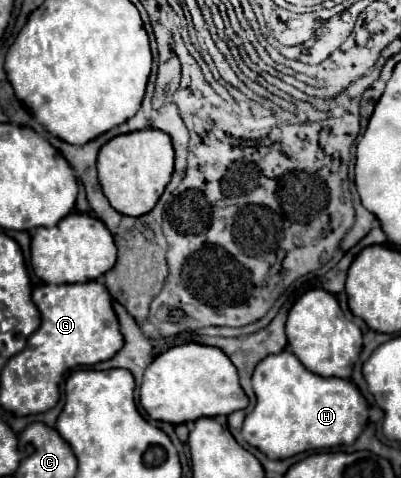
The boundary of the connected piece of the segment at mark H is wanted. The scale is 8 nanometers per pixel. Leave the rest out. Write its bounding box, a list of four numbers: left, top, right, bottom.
[241,350,369,460]

